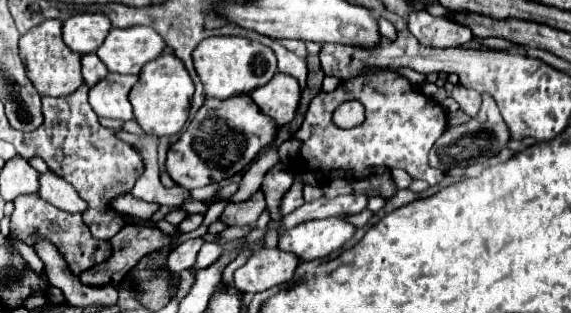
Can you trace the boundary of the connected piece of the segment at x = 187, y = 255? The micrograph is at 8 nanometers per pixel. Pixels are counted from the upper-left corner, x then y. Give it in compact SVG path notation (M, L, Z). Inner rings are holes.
M197 237L197 239L187 239L187 241L181 243L175 251L169 253L165 267L167 267L171 273L175 273L175 275L181 273L183 269L193 267L193 265L195 265L197 251L201 249L201 245L203 245L203 239L201 239L201 237Z

